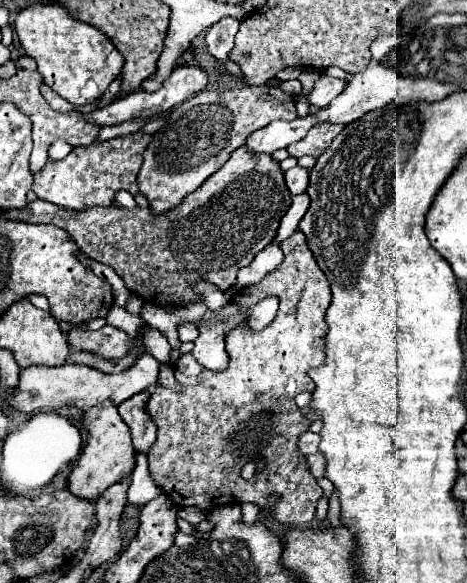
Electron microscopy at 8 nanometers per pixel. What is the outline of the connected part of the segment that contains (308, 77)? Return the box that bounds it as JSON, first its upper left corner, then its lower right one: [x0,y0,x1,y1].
[298,69,318,95]

